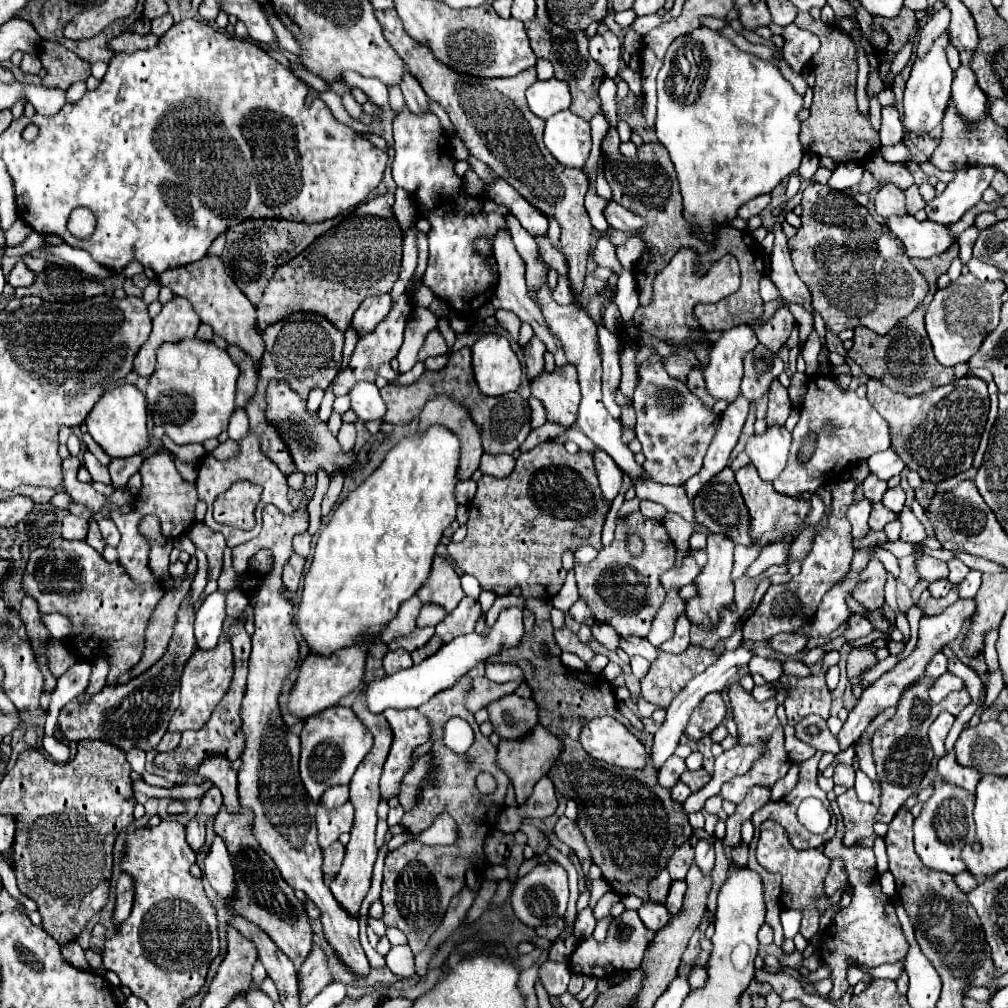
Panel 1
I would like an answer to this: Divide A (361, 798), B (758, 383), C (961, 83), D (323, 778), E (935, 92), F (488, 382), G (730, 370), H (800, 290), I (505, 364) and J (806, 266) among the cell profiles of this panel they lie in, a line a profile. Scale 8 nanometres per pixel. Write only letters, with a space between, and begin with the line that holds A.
A
B
C
D
E
F I
G
H
J

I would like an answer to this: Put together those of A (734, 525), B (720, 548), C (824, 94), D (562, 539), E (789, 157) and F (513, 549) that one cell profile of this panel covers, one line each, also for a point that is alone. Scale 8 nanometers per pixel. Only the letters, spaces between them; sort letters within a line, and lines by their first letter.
A
B
C
D F
E

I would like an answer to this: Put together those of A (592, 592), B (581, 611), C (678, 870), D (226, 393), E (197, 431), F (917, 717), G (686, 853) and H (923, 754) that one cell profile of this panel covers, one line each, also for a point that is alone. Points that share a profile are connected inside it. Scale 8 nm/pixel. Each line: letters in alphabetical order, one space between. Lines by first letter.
A
B
C G
D E
F H

